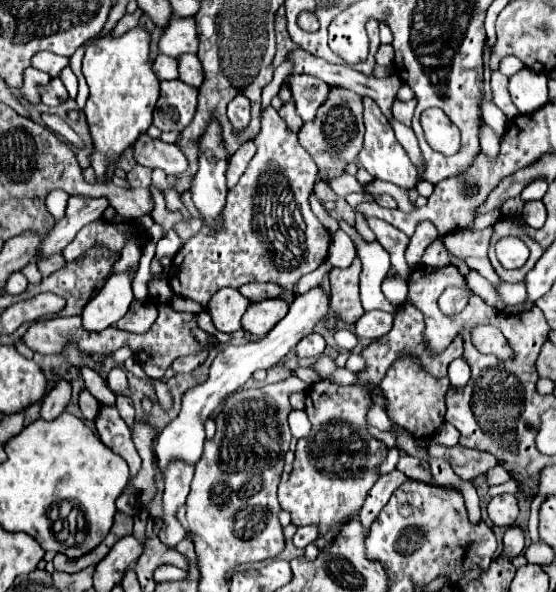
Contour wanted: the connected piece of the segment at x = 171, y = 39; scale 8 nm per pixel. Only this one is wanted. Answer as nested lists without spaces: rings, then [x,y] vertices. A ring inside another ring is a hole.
[[[171,18],[171,24],[163,30],[159,40],[161,54],[179,58],[181,54],[197,54],[199,38],[193,18]]]

